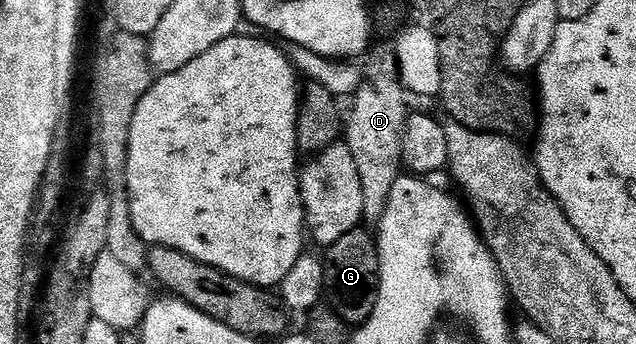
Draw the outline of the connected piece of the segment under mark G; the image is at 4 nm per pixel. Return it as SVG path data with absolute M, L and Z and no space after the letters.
M357 228L346 232L342 240L338 240L334 245L327 247L323 251L322 261L324 264L324 298L327 305L331 306L342 320L353 328L359 328L366 320L370 320L370 312L374 312L374 304L378 296L380 287L380 257L376 251L376 239L371 229Z

